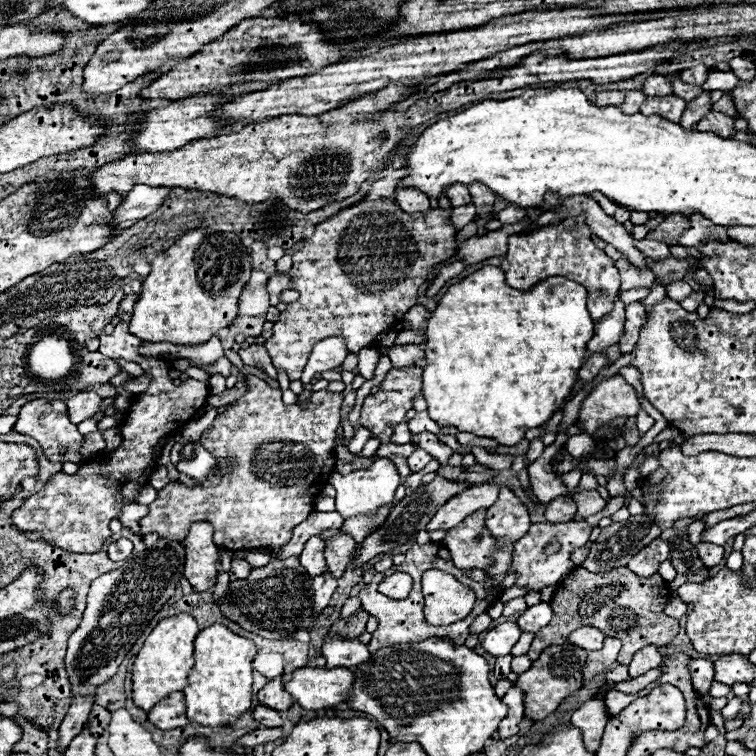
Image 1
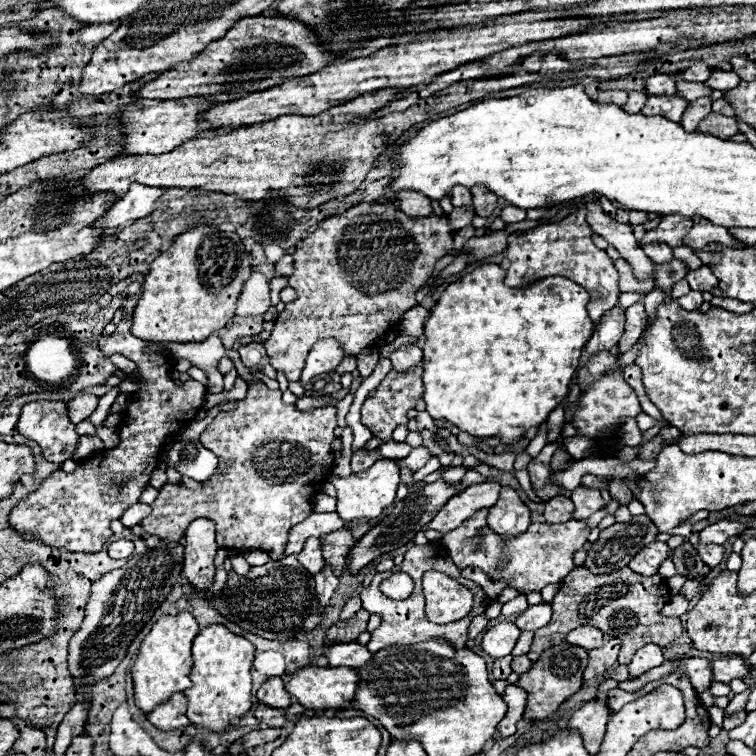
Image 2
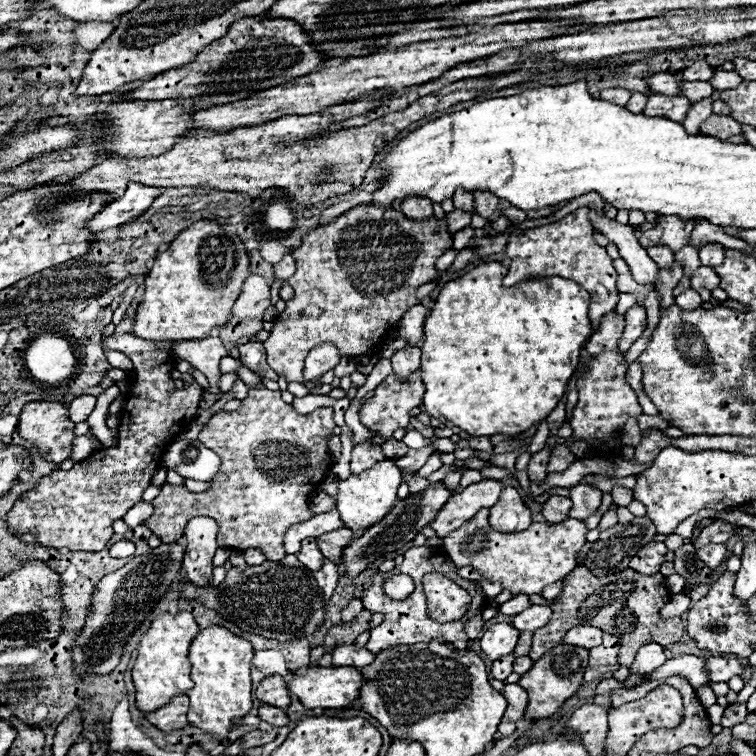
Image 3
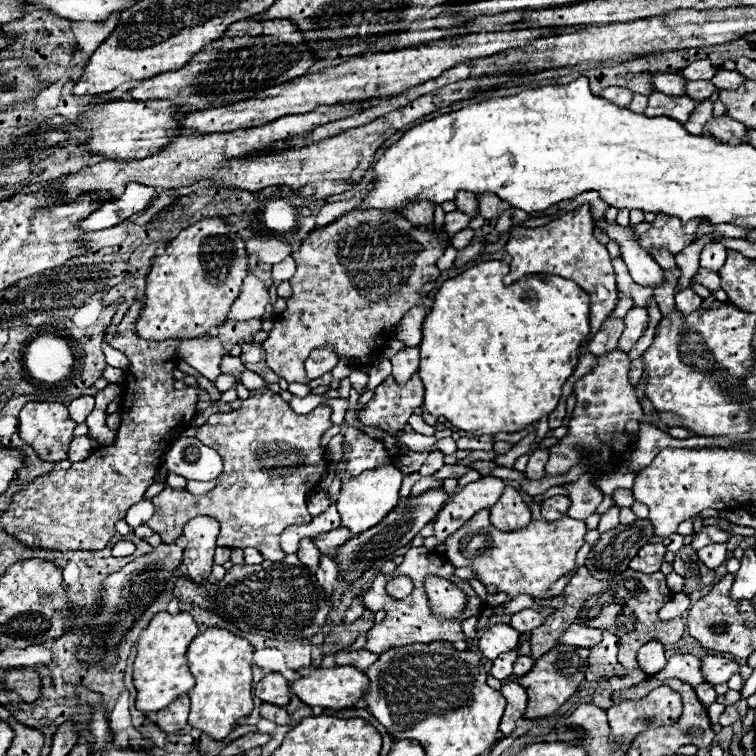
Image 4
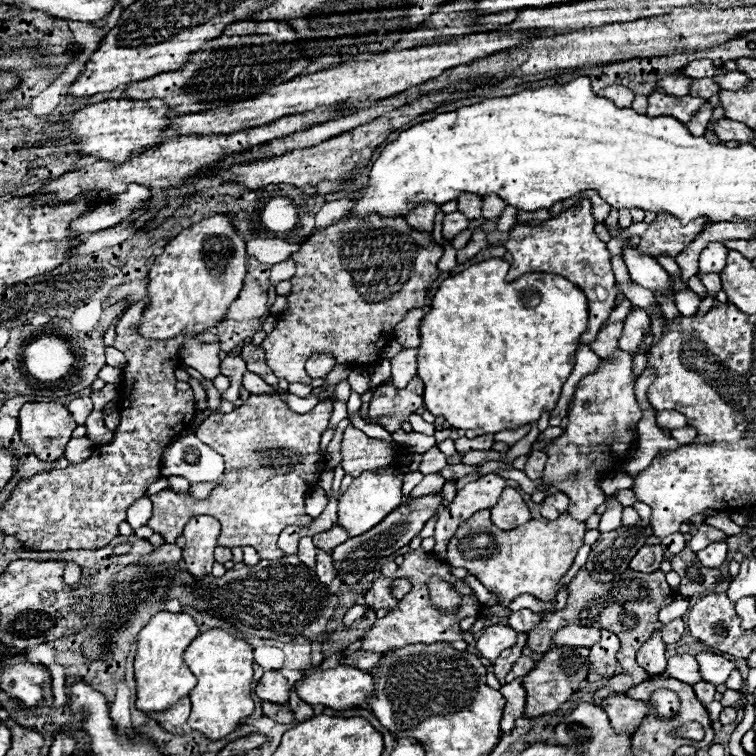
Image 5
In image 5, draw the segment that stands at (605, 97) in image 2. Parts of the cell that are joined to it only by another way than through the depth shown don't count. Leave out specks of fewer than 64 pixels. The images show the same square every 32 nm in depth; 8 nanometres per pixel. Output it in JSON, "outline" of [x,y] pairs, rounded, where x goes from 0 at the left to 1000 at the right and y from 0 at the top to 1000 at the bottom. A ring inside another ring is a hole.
{"outline":[[[804,114],[799,119],[799,127],[807,130],[817,143],[833,143],[841,124],[836,119],[831,119],[828,114]]]}

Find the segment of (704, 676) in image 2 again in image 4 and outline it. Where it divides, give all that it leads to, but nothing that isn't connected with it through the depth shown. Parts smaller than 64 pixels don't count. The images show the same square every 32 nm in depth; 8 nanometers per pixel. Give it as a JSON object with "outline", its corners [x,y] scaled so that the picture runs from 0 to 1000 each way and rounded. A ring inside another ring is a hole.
{"outline":[[[894,865],[884,873],[881,884],[865,894],[873,897],[899,897],[905,902],[910,902],[913,907],[923,907],[931,902],[929,889],[926,889],[926,873],[923,868],[915,865]]]}

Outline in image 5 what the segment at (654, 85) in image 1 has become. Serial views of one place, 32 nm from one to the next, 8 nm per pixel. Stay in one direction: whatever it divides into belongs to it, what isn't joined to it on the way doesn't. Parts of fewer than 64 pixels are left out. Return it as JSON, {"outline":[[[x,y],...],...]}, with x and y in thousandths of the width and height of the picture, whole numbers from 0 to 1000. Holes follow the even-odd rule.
{"outline":[[[886,98],[870,106],[870,119],[884,122],[886,127],[910,127],[913,124],[913,111],[918,106],[902,98]]]}

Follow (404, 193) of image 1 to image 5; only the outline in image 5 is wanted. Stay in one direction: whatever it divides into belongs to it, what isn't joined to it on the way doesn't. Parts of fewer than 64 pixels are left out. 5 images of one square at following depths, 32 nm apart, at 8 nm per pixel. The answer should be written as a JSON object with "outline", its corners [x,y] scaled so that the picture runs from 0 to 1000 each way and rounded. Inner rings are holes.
{"outline":[[[561,270],[561,275],[550,275],[550,280],[545,280],[545,286],[537,286],[537,294],[561,310],[571,310],[574,304],[574,288],[582,272],[577,270]]]}

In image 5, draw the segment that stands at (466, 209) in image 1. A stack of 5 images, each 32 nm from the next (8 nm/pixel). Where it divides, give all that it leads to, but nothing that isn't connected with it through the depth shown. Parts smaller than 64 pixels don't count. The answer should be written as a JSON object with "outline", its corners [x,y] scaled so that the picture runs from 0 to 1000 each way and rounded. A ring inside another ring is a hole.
{"outline":[[[598,280],[598,283],[590,283],[587,286],[587,294],[585,294],[585,312],[590,317],[598,317],[603,310],[608,310],[611,304],[619,302],[619,288],[608,280]]]}

